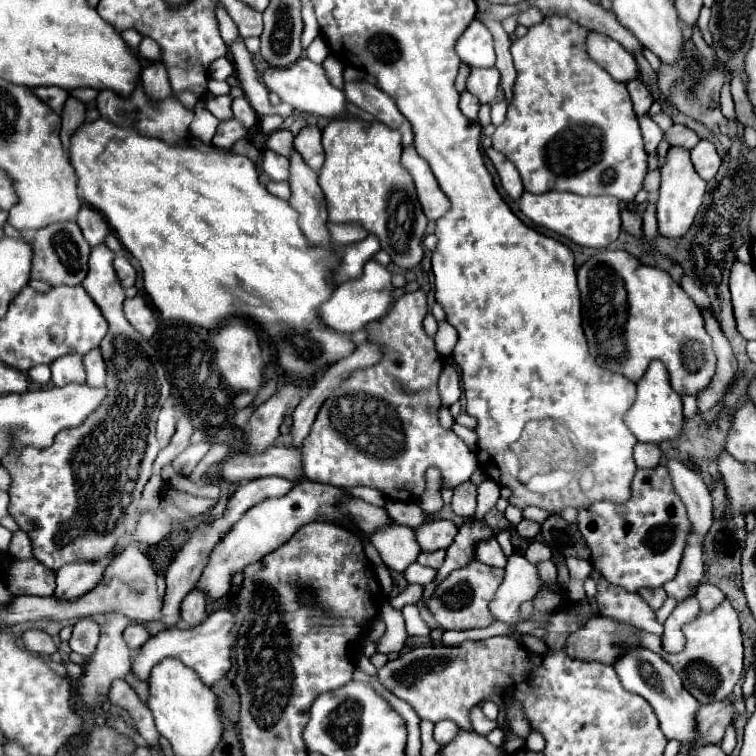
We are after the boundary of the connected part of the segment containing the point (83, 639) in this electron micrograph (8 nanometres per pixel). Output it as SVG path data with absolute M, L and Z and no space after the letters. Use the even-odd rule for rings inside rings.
M92 619L76 621L74 633L70 637L70 649L88 659L96 651L98 633L100 633L100 627L96 621L92 621Z

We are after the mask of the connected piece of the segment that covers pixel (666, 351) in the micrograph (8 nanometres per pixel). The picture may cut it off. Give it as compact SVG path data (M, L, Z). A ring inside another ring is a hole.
M598 249L596 253L600 255L592 255L578 269L582 327L596 363L638 383L650 361L660 359L678 395L704 391L716 375L716 357L696 303L664 269L638 263L626 251Z

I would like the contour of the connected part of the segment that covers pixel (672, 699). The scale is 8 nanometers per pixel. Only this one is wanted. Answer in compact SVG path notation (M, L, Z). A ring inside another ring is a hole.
M634 647L634 651L626 651L618 663L614 663L614 669L618 673L618 679L622 687L630 693L642 695L654 709L660 729L668 739L678 739L680 743L694 743L696 731L694 731L694 715L700 707L700 703L684 689L678 673L666 663L666 659L660 653L654 653L646 647Z

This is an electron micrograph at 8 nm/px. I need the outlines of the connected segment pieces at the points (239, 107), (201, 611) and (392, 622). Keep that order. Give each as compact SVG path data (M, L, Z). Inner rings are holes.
M238 97L238 99L232 101L232 113L234 113L234 117L236 117L246 129L250 129L250 127L256 125L256 113L254 113L254 109L250 107L250 103L246 101L246 97Z
M192 589L184 597L180 615L188 623L188 627L194 627L206 619L206 601L204 601L204 593L200 589Z
M384 601L382 609L380 609L380 617L386 623L386 631L384 635L376 641L376 651L380 653L392 653L392 651L400 651L406 645L406 629L404 629L404 617L400 611L392 609L388 601Z

